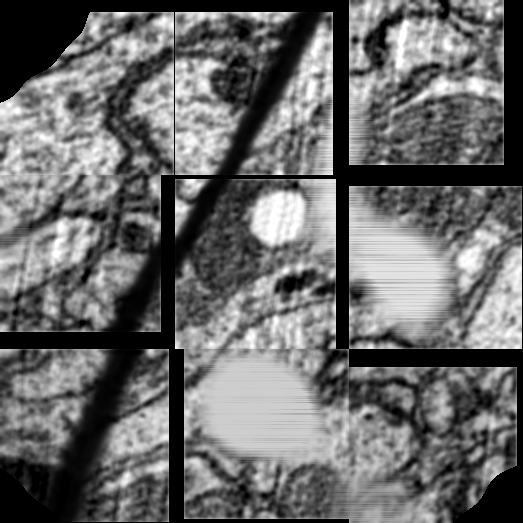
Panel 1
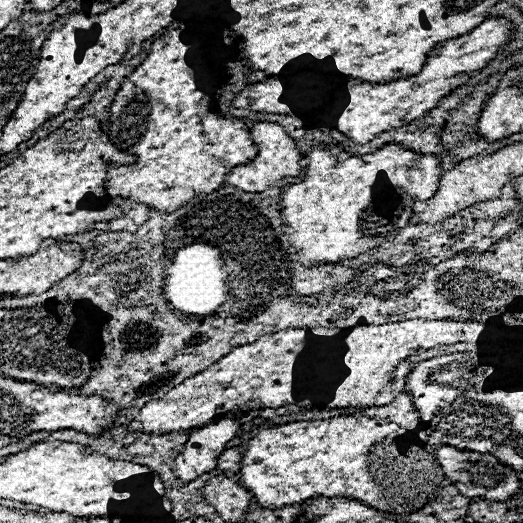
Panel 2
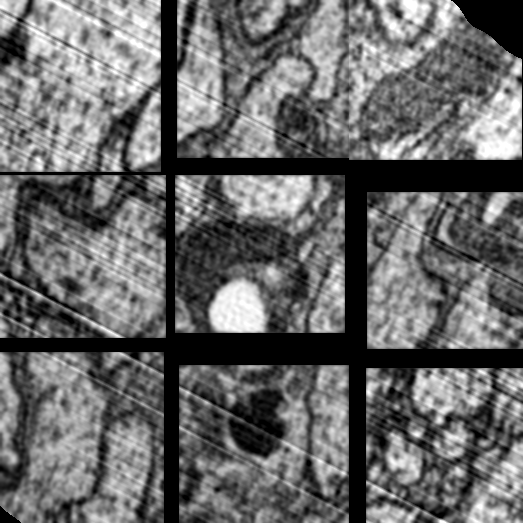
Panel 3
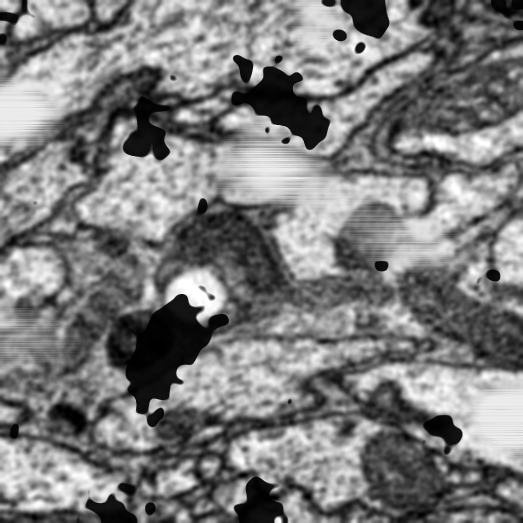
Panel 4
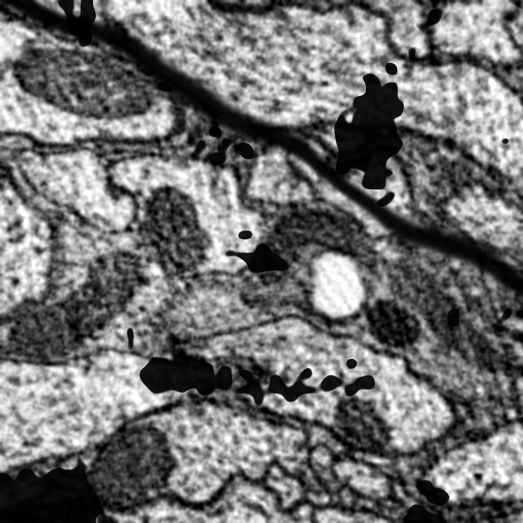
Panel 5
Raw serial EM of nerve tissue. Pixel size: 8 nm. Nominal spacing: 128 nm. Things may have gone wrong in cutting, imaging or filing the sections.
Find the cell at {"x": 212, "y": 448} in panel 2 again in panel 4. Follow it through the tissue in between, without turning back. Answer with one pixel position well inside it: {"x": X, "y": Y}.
{"x": 169, "y": 483}

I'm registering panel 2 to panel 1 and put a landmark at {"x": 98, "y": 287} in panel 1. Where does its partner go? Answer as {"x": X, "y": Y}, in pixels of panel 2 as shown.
{"x": 404, "y": 154}

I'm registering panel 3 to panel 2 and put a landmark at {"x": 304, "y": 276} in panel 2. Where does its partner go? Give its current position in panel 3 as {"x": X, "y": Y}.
{"x": 293, "y": 218}

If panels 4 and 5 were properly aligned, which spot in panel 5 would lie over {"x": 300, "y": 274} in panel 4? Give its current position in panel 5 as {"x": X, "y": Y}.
{"x": 229, "y": 261}

